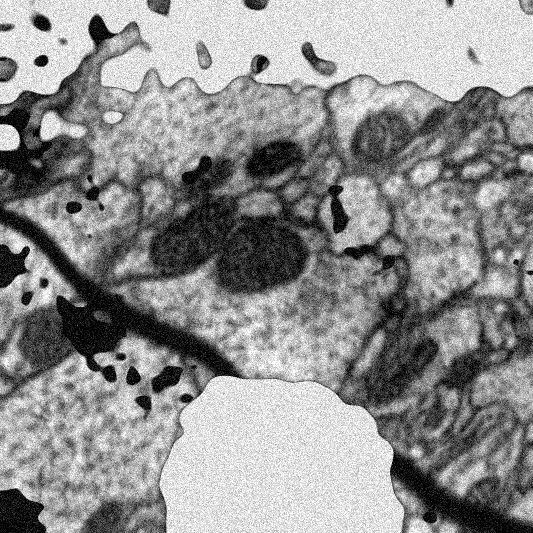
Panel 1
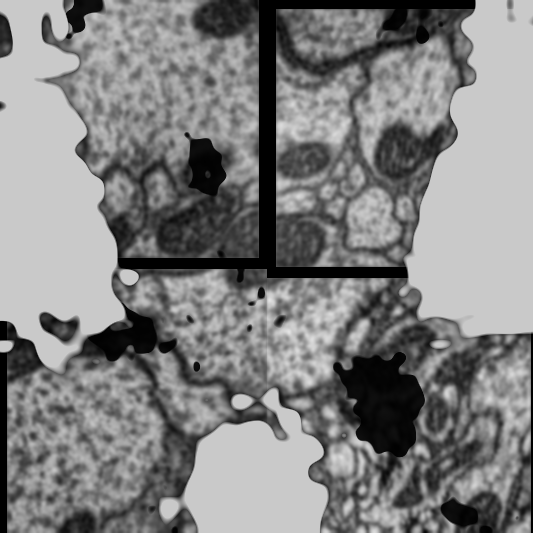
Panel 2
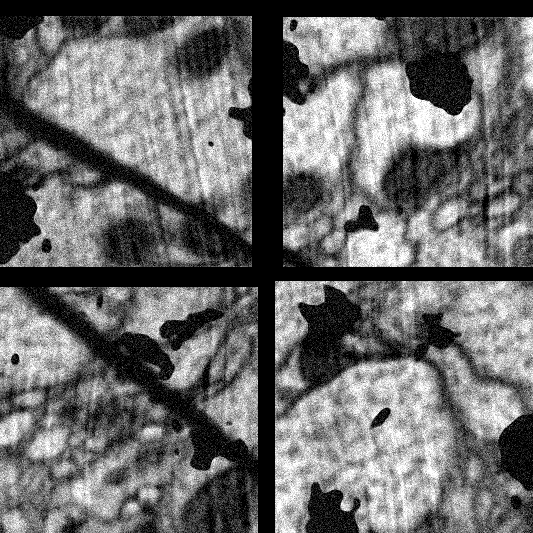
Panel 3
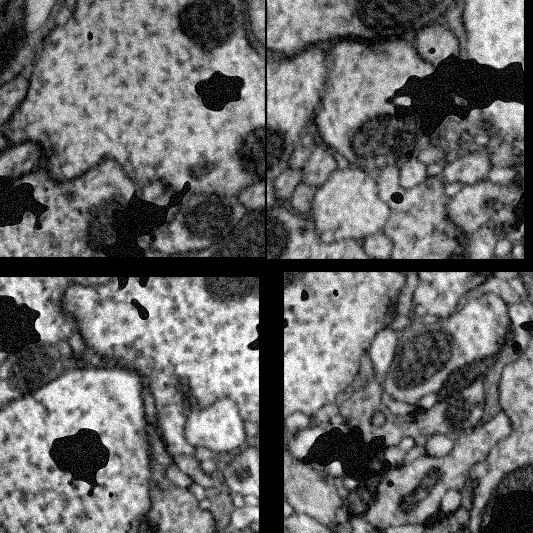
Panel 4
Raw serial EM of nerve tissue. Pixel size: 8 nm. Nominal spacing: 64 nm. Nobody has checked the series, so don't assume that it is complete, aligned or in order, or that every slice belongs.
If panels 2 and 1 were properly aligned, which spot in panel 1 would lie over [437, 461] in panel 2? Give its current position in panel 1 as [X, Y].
[430, 458]

